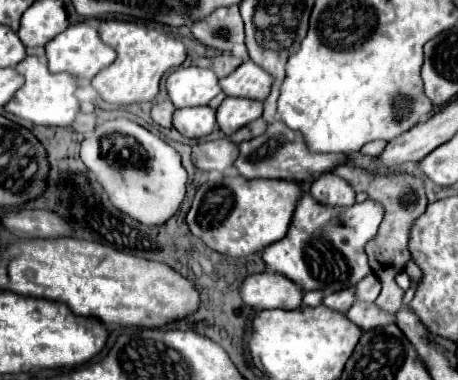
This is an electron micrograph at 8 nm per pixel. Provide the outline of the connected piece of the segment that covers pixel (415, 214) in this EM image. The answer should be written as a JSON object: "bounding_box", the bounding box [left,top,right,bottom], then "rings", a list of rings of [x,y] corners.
{"bounding_box":[332,166,426,314],"rings":[[[338,166],[332,170],[336,176],[344,178],[356,192],[368,192],[370,198],[374,202],[380,202],[384,208],[384,222],[380,224],[378,234],[366,244],[366,254],[372,266],[372,272],[380,278],[382,282],[382,292],[376,298],[376,304],[380,310],[394,314],[400,310],[402,306],[402,298],[404,298],[404,290],[396,286],[394,276],[398,272],[402,272],[404,264],[410,260],[410,250],[408,250],[408,242],[410,242],[410,232],[414,222],[424,214],[426,210],[426,196],[424,196],[424,180],[420,178],[410,178],[404,174],[396,174],[396,176],[366,176],[360,168],[354,166]]]}

